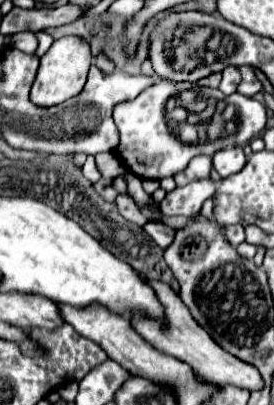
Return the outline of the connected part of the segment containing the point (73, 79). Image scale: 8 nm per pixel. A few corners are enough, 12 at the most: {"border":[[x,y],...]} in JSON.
{"border":[[79,36],[55,40],[31,88],[53,106],[85,86],[91,48]]}

